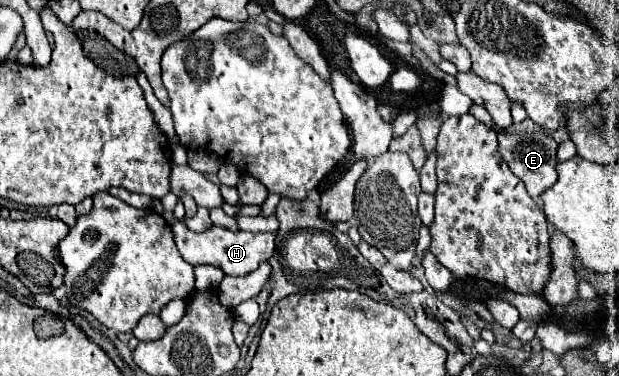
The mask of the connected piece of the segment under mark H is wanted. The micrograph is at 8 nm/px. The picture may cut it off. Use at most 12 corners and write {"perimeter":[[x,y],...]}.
{"perimeter":[[173,223],[187,263],[243,277],[275,253],[275,233],[193,233]]}

